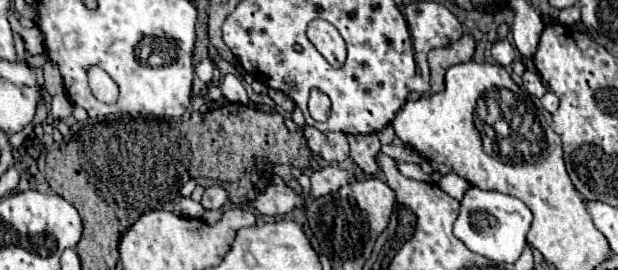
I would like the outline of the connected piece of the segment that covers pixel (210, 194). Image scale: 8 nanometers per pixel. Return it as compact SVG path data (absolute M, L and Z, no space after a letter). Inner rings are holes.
M211 185L205 189L203 201L201 201L205 209L221 209L227 203L229 203L229 193L221 185Z

